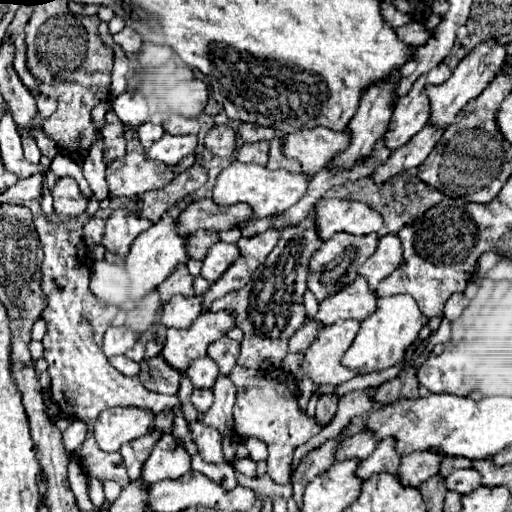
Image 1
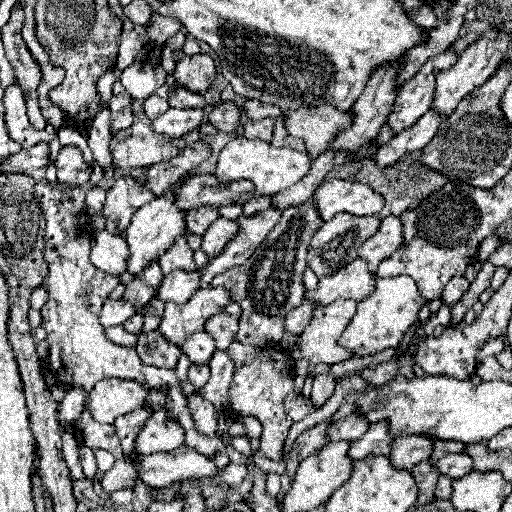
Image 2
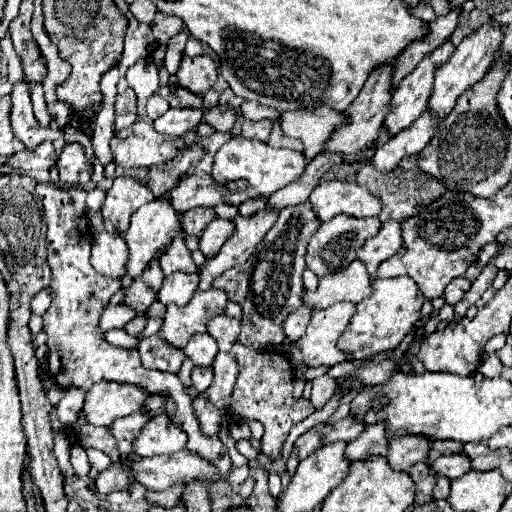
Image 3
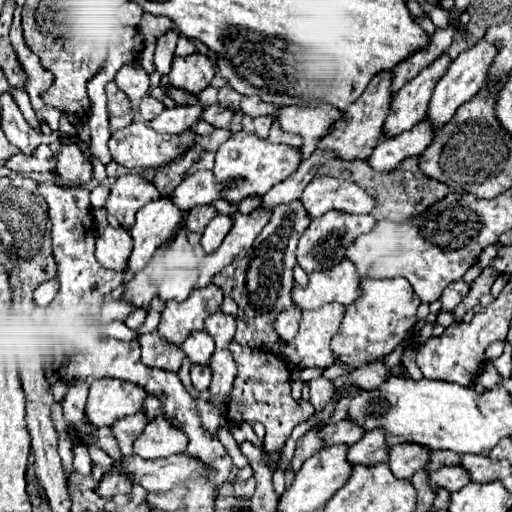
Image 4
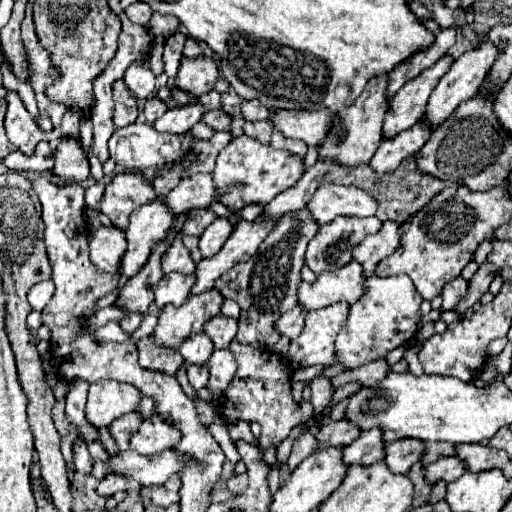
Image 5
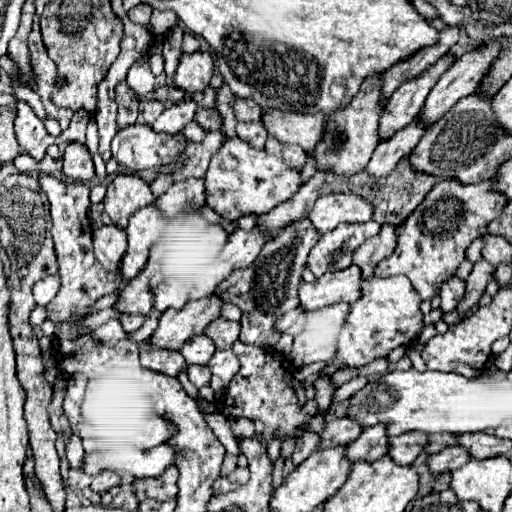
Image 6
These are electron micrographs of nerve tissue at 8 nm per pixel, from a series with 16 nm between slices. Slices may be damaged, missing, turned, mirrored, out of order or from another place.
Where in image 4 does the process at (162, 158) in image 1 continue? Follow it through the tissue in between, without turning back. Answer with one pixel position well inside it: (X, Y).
(176, 120)

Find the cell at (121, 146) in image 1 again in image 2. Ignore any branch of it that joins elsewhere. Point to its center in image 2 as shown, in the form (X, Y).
(121, 104)

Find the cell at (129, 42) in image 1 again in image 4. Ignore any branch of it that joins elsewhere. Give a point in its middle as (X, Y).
(130, 14)

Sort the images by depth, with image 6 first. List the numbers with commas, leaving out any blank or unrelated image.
6, 5, 4, 3, 2, 1

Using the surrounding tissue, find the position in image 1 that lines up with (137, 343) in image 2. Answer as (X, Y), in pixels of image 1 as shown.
(139, 371)

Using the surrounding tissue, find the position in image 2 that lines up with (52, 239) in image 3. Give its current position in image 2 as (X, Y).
(50, 235)

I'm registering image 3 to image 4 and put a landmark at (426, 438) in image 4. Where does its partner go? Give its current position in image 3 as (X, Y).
(425, 429)

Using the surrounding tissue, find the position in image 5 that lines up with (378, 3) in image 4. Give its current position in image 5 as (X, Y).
(375, 3)

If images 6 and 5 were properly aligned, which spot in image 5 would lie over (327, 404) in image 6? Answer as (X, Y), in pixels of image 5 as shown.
(322, 407)

